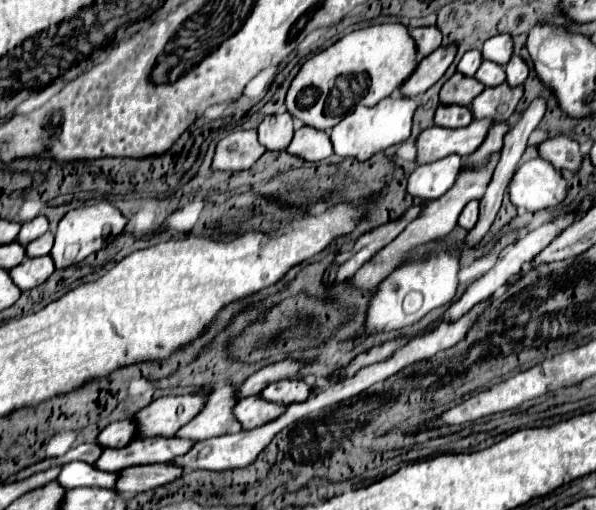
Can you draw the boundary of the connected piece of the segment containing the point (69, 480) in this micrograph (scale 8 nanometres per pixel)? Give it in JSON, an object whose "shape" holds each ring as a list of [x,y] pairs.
{"shape":[[[70,462],[62,468],[62,474],[58,476],[60,484],[66,488],[78,488],[78,486],[104,486],[112,488],[116,484],[118,474],[104,474],[98,468],[92,468],[84,462]]]}

